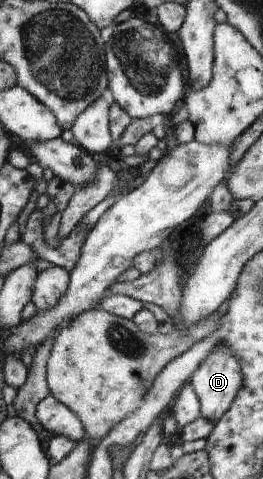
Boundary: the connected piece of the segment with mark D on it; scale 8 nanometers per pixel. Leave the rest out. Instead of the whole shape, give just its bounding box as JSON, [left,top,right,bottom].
[190,345,243,424]

